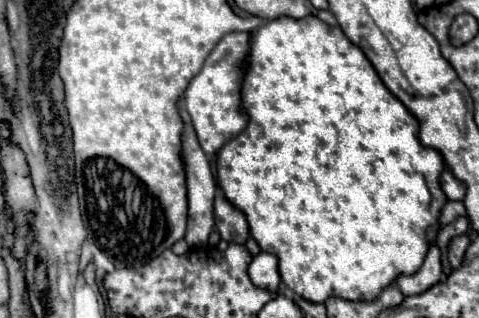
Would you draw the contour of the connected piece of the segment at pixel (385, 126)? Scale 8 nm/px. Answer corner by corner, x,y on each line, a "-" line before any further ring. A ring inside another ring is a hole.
280,16
250,32
250,50
246,56
240,96
240,108
248,116
248,128
224,144
224,148
218,152
218,184
228,202
244,212
250,226
250,236
258,242
258,246
278,258
280,276
294,294
312,302
324,302
328,296
338,296
344,300
376,300
380,288
384,288
384,284
392,284
400,272
416,272
416,268
420,268
420,260
424,260
424,252
428,250
428,240
432,240
436,234
436,216
446,202
440,190
434,194
434,188
428,186
428,182
436,182
436,188
440,188
438,178
444,170
444,160
436,150
420,144
418,120
394,94
390,94
364,52
354,46
338,26
328,26
314,16
300,20

